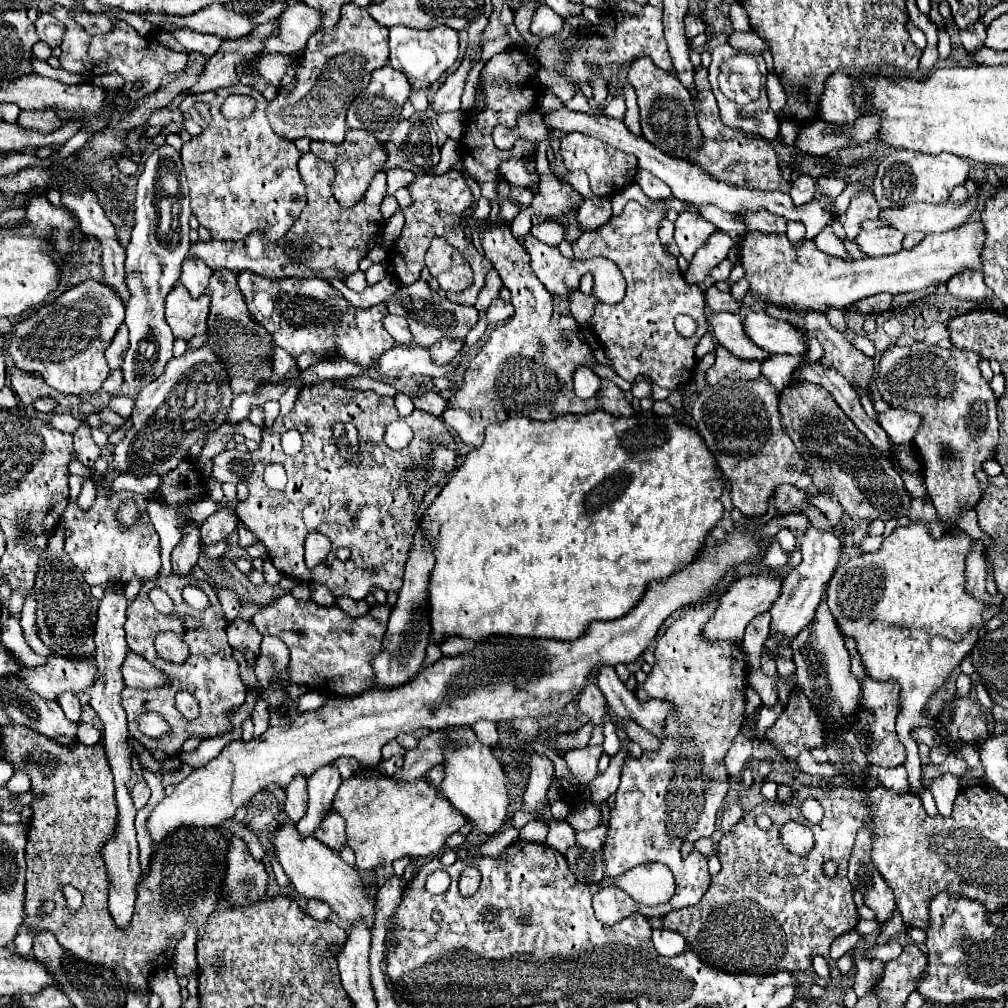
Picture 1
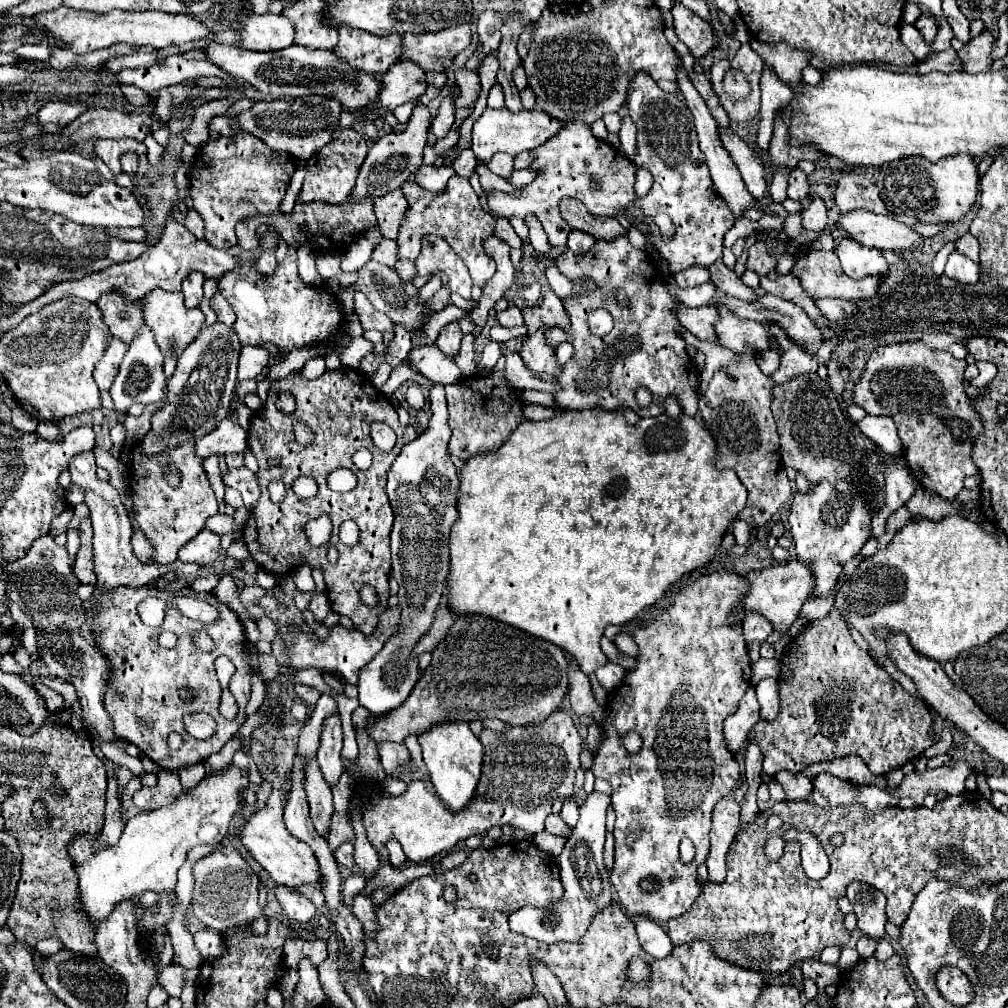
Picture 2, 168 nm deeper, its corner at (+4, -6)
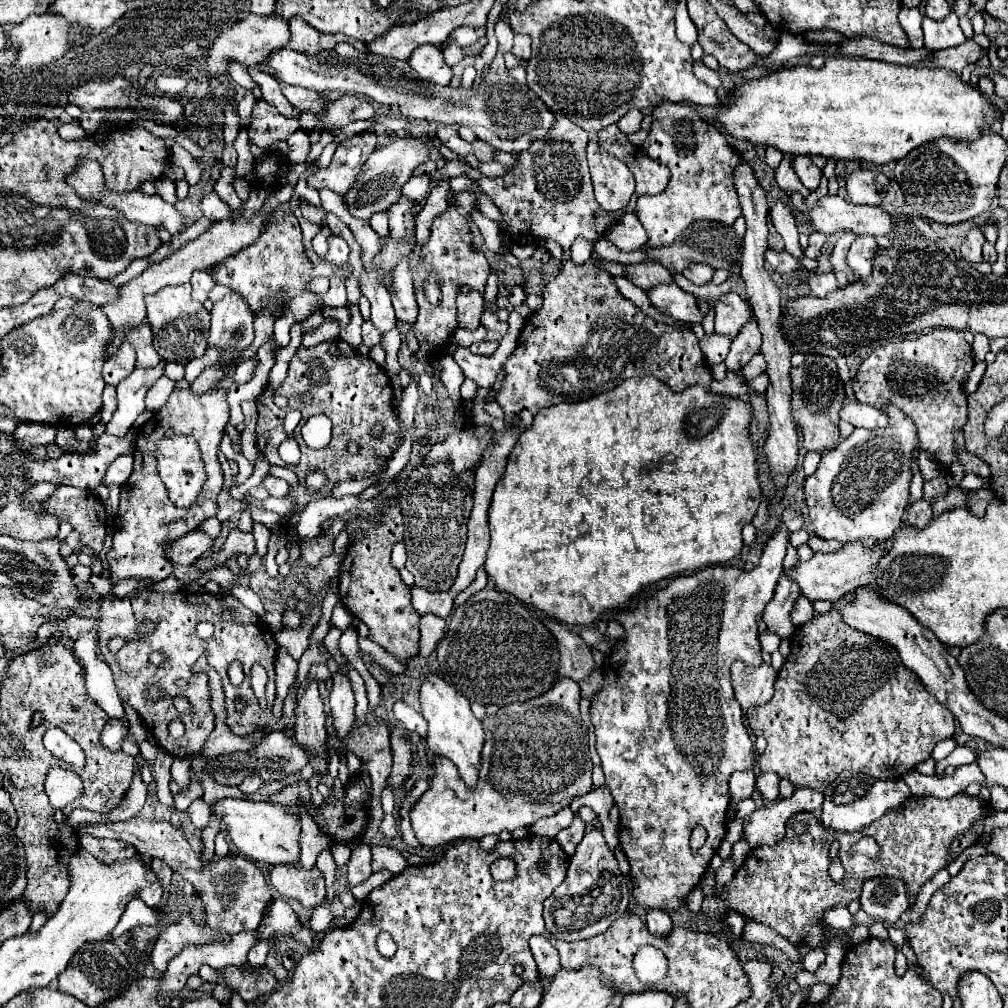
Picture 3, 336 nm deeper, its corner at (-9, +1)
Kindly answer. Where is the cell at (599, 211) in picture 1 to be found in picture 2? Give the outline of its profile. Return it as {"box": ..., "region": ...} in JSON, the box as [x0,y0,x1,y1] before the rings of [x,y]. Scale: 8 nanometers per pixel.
{"box":[566,231,596,255],"region":[[[572,231],[572,233],[568,235],[568,243],[566,243],[566,247],[568,247],[572,253],[582,255],[582,253],[590,251],[594,243],[596,243],[596,241],[594,241],[590,235],[584,235],[584,233],[580,233],[580,231]]]}

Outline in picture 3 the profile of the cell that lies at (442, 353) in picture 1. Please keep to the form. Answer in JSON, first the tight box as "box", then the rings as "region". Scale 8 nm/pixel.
{"box":[457,290,483,330],"region":[[[471,290],[467,296],[457,296],[457,328],[475,330],[481,324],[483,314],[483,296]]]}

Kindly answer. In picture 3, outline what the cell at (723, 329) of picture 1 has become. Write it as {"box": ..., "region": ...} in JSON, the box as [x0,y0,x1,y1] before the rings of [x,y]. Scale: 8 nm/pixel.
{"box":[647,282,707,324],"region":[[[675,282],[655,286],[647,294],[649,294],[649,300],[651,300],[651,304],[655,308],[659,308],[661,312],[665,312],[665,314],[669,314],[669,316],[673,316],[677,320],[703,324],[703,320],[707,316],[697,306],[697,298],[693,294],[681,290]]]}

